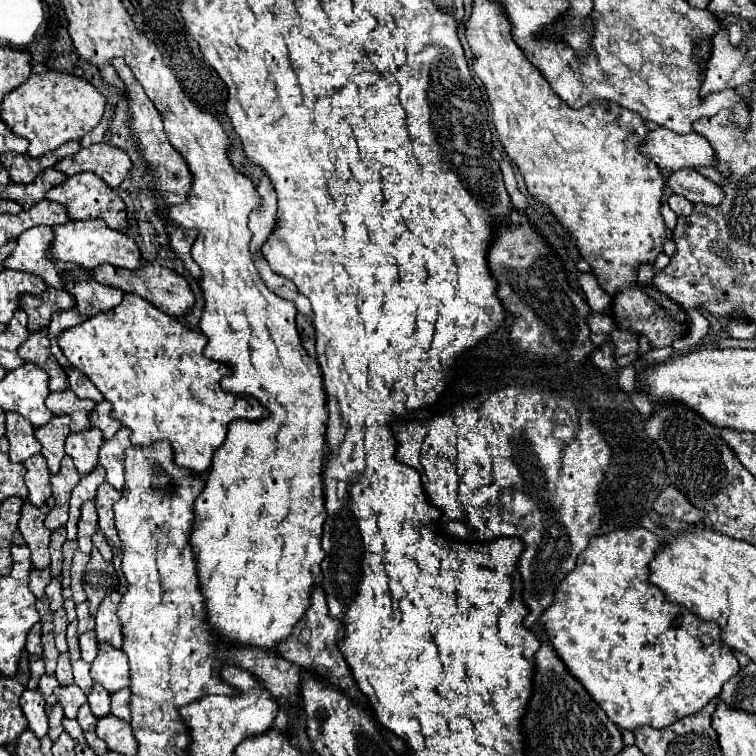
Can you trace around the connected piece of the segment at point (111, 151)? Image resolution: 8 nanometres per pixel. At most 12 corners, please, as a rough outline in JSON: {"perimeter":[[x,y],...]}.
{"perimeter":[[99,143],[55,165],[65,175],[93,171],[117,189],[131,159]]}

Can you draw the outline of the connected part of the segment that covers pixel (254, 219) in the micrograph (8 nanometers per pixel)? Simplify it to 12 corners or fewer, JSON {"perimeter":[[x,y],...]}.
{"perimeter":[[267,175],[257,193],[261,209],[249,217],[253,255],[271,235],[277,215],[277,195]]}

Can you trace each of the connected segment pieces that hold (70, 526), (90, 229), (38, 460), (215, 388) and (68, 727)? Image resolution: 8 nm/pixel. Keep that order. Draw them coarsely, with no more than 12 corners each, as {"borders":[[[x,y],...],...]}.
{"borders":[[[97,465],[83,475],[71,493],[67,539],[77,537],[81,505],[95,499],[105,481],[105,469]],[[101,219],[53,227],[51,257],[137,269],[141,253]],[[41,455],[25,463],[29,501],[43,505],[51,497],[49,469]],[[135,293],[57,343],[131,429],[211,467],[233,419],[207,337]],[[65,719],[65,731],[77,741],[85,743],[83,729],[75,719]]]}

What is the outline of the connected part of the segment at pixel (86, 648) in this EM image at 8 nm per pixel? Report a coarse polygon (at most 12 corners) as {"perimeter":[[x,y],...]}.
{"perimeter":[[95,631],[79,637],[81,659],[93,663],[97,657]]}

